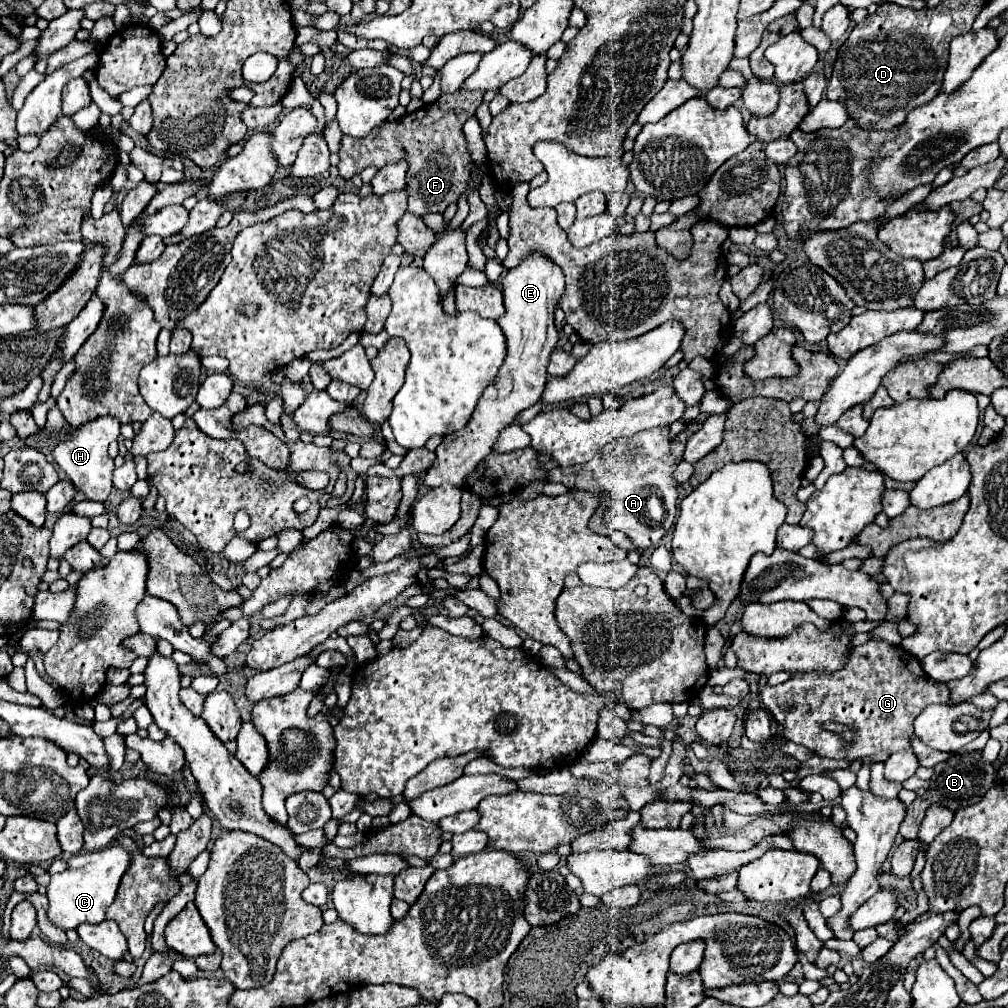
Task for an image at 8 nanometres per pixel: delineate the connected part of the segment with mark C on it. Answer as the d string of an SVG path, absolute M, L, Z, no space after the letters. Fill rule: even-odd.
M106 847L102 851L80 851L68 859L68 867L62 873L50 875L48 883L48 919L68 931L82 923L100 923L104 913L116 897L118 883L130 867L130 853L122 847Z

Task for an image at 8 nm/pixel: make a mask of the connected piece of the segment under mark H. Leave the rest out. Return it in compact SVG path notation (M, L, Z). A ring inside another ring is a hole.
M102 415L84 425L72 427L66 423L66 435L52 445L52 457L56 465L70 477L74 487L86 495L90 501L106 501L112 489L114 461L108 455L108 445L120 435L120 423L112 415Z

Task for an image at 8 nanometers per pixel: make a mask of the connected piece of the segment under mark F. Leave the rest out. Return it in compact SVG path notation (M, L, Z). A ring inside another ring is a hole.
M458 91L452 95L442 93L434 103L428 103L414 113L406 113L398 121L382 123L382 127L376 127L374 133L366 135L366 139L350 139L344 135L338 151L340 175L344 179L352 179L368 165L380 169L386 163L406 159L408 211L418 217L430 211L444 211L450 203L458 201L468 185L472 161L466 149L462 125L474 115L476 107L482 103L482 97L484 91Z

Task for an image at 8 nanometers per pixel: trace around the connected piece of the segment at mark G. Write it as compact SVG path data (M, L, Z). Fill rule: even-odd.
M872 639L864 645L858 645L852 649L848 665L836 673L802 673L790 677L786 683L770 687L766 685L762 689L760 701L762 705L774 715L778 725L784 725L784 737L788 741L794 741L798 745L808 747L820 757L830 757L830 759L856 759L856 757L874 757L880 751L900 751L910 747L910 735L912 735L912 723L914 719L924 711L924 707L932 703L948 703L950 691L946 683L932 685L928 681L928 675L922 671L920 661L904 651L902 647L888 645L884 641ZM826 721L836 721L842 725L856 725L856 739L852 745L842 747L842 741L834 737L834 733L828 733L822 729Z

